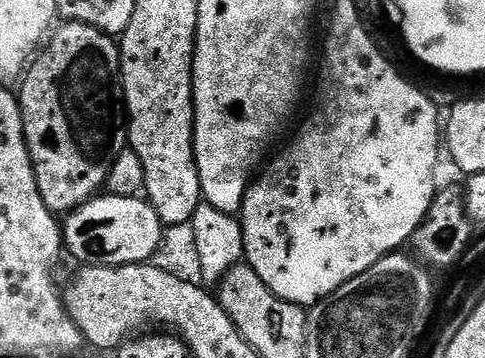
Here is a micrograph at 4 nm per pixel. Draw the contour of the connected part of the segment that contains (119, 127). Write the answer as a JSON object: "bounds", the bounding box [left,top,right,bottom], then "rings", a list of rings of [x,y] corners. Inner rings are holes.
{"bounds":[20,22,128,214],"rings":[[[66,22],[61,26],[63,28],[49,37],[48,43],[21,77],[20,103],[22,132],[26,135],[40,198],[44,198],[51,212],[69,214],[81,204],[93,200],[107,187],[112,166],[121,152],[128,148],[128,117],[122,95],[119,45],[106,33],[87,24]]]}

